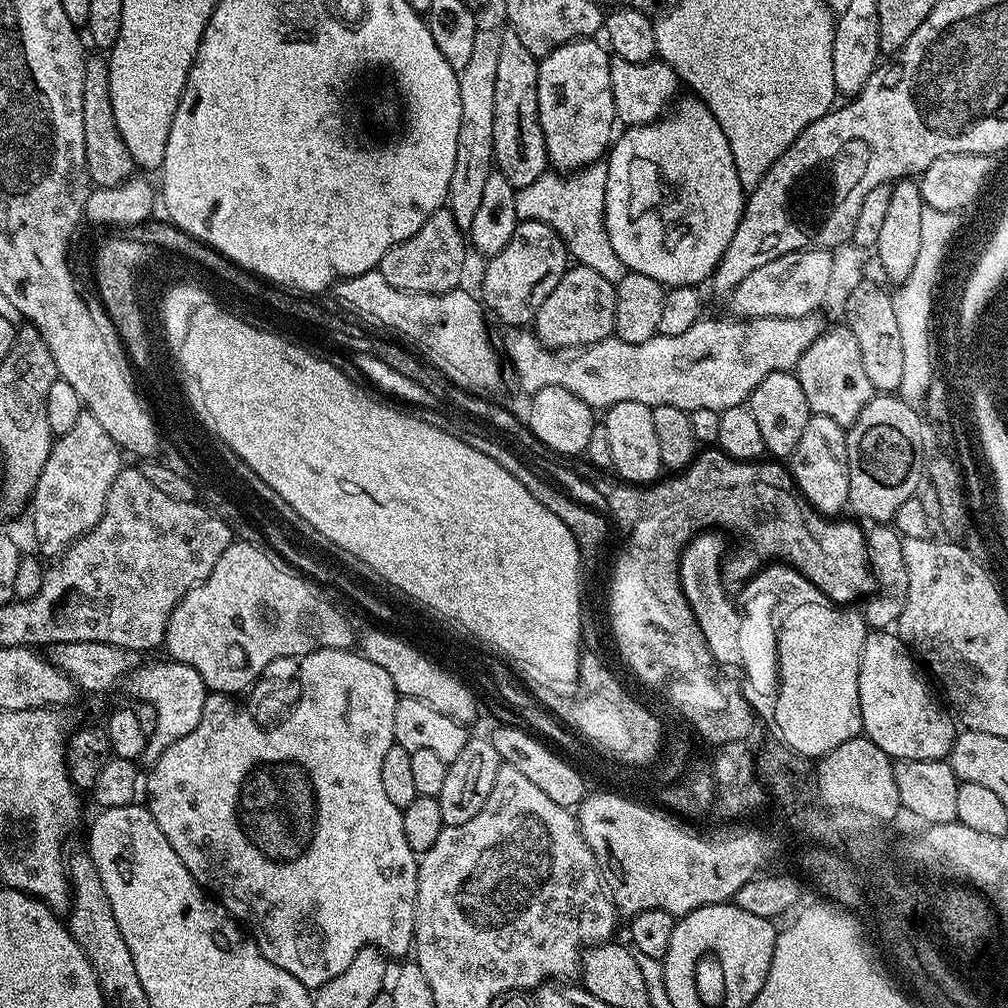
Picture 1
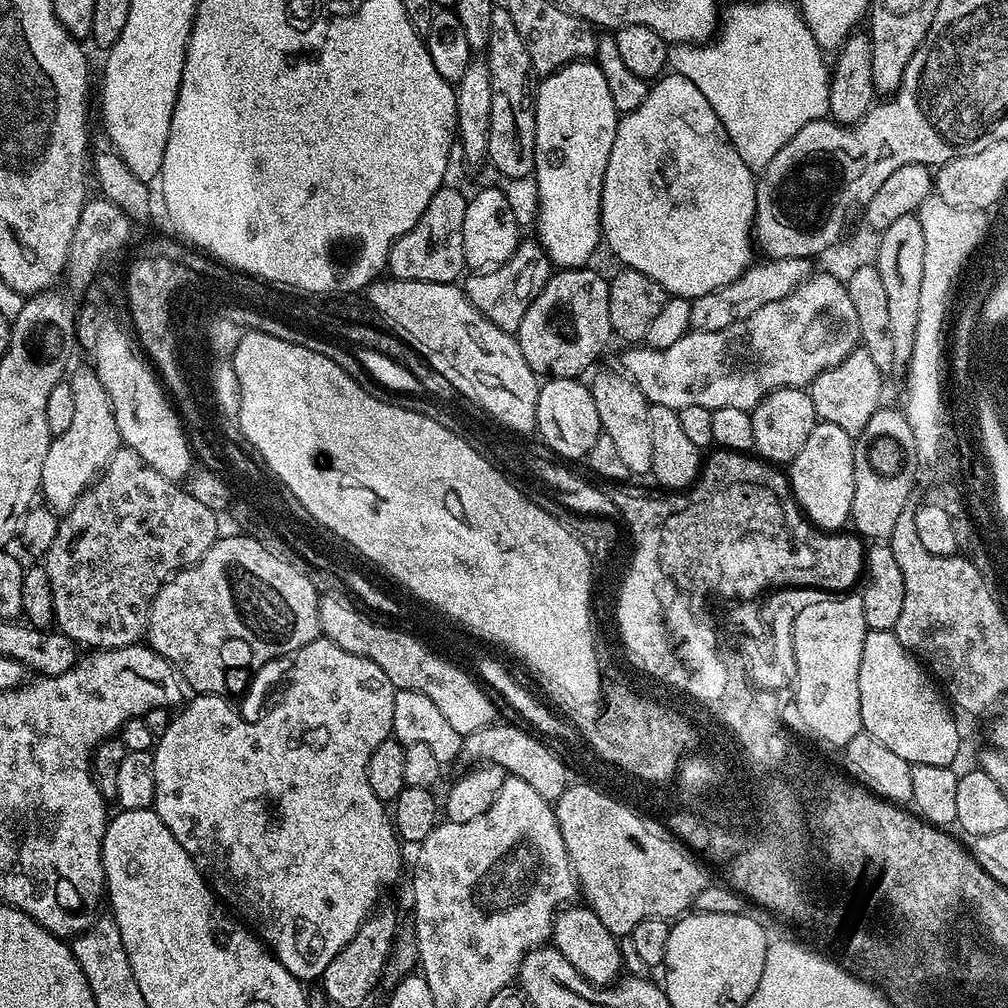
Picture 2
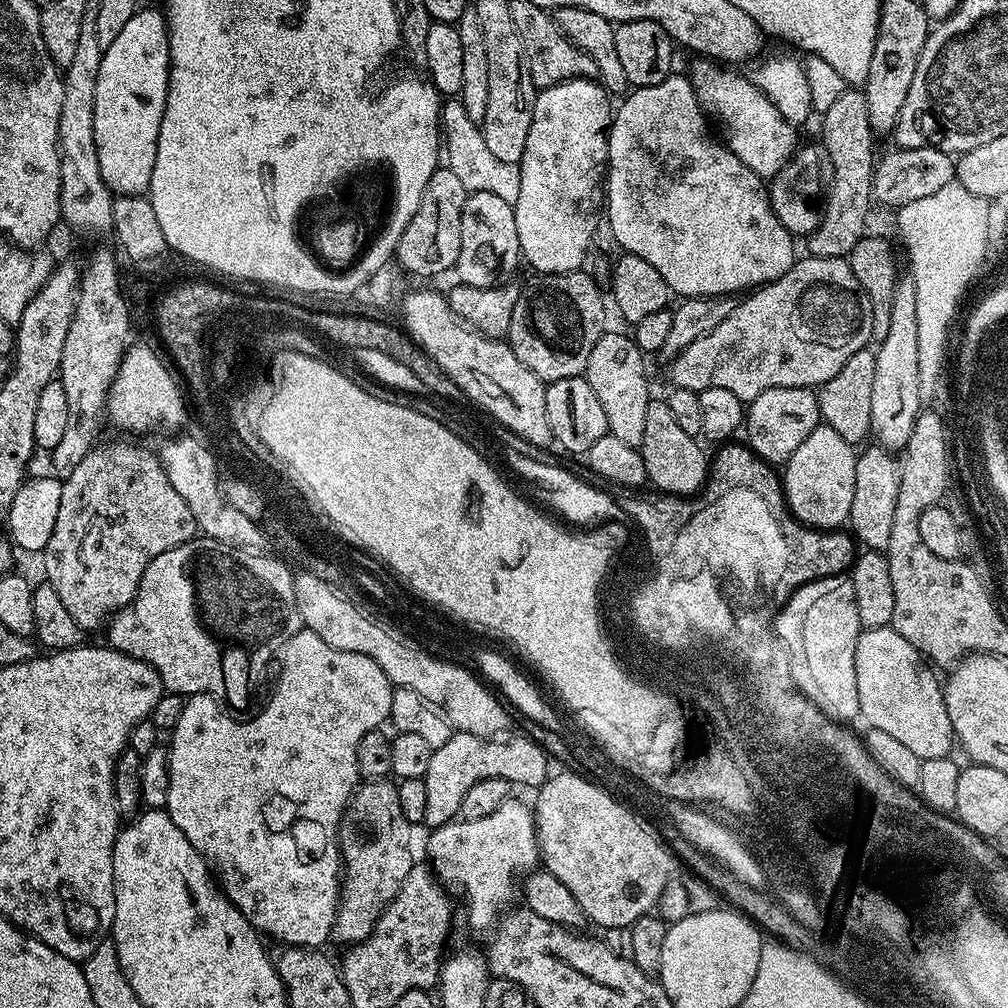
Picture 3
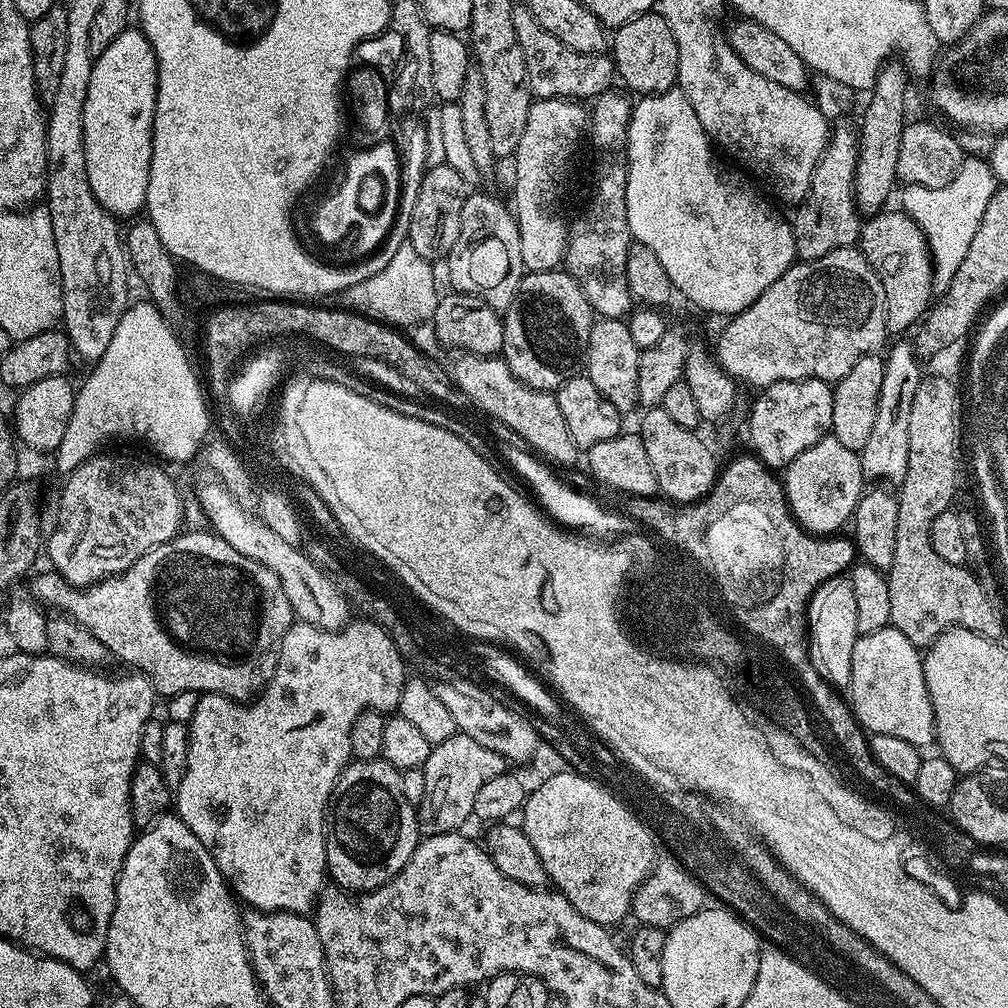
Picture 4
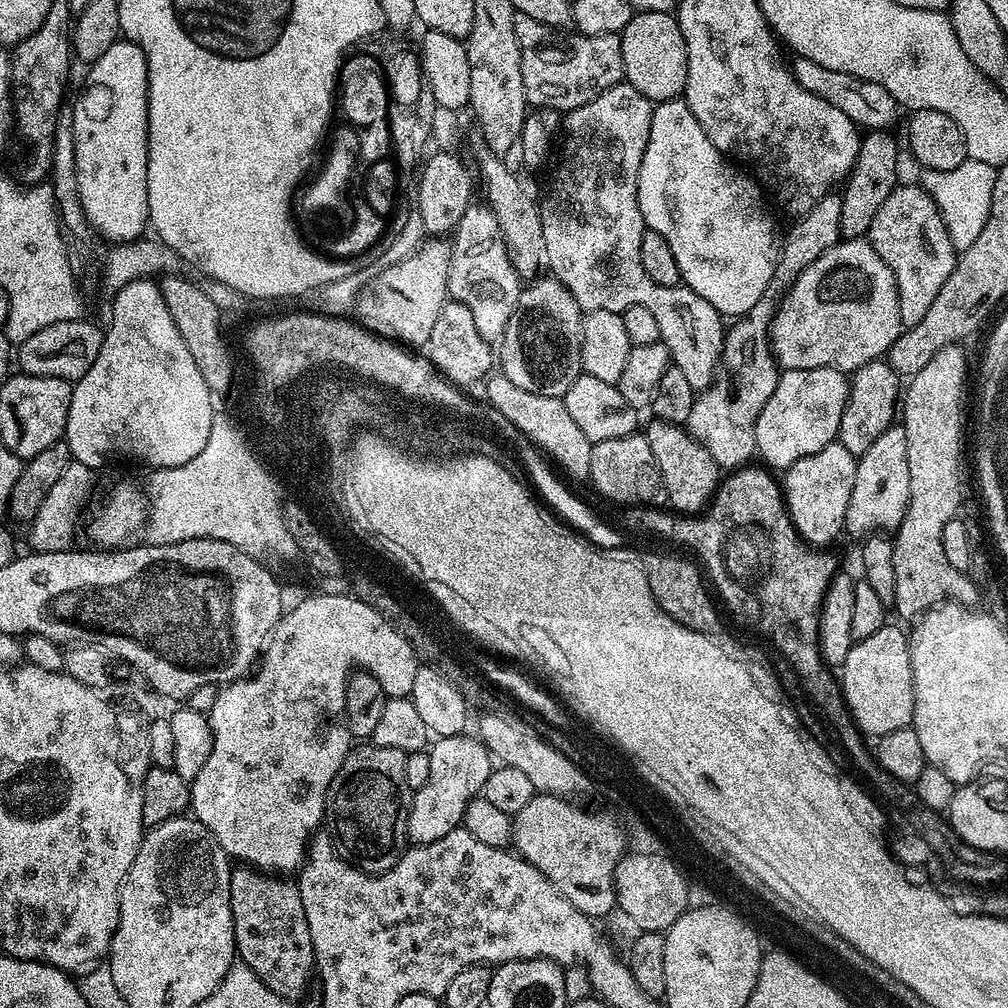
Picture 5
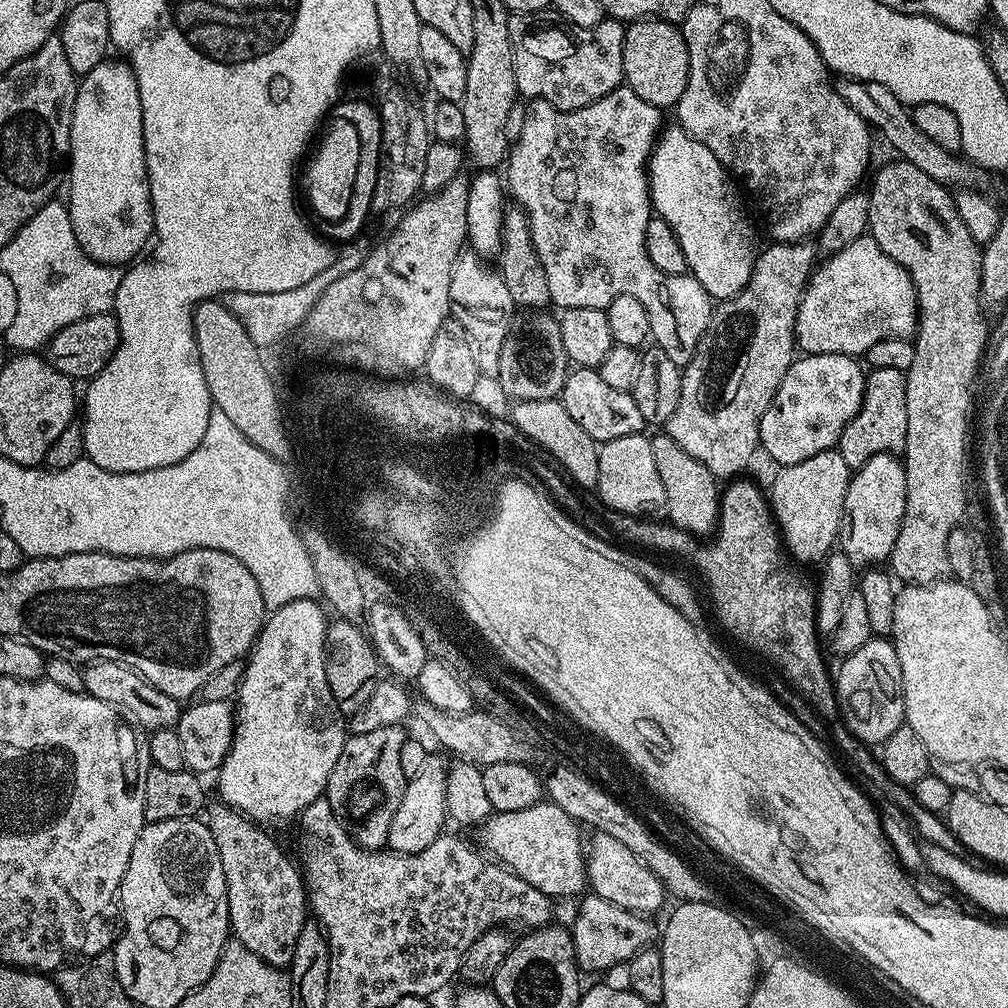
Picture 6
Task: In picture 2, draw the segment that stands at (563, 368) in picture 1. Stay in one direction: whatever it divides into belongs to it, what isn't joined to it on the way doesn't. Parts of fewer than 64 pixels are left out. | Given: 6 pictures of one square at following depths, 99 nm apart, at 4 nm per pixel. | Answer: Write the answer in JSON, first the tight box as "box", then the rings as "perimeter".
{"box":[619,274,859,413],"perimeter":[[[813,274],[793,292],[786,294],[786,298],[770,302],[762,306],[762,310],[754,310],[750,318],[734,322],[723,330],[690,330],[678,338],[674,346],[665,348],[629,347],[632,349],[621,358],[619,367],[629,380],[636,383],[638,390],[642,390],[649,404],[661,404],[677,410],[686,406],[706,406],[713,410],[733,408],[751,413],[774,390],[807,389],[815,376],[842,362],[842,358],[846,358],[859,344],[858,313],[854,311],[854,302],[850,302],[847,283],[827,274]]]}

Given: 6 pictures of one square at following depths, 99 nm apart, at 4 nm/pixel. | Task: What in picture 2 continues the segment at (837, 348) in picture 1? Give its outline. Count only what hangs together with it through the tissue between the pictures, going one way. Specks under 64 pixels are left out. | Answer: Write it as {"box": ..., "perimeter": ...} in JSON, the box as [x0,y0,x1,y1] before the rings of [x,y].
{"box":[806,346,884,434],"perimeter":[[[858,346],[842,362],[822,370],[812,379],[806,391],[809,398],[814,402],[814,410],[817,417],[825,424],[842,426],[842,430],[859,434],[874,418],[874,414],[882,407],[880,395],[884,392],[884,380],[882,370],[874,366],[870,354],[863,346]]]}

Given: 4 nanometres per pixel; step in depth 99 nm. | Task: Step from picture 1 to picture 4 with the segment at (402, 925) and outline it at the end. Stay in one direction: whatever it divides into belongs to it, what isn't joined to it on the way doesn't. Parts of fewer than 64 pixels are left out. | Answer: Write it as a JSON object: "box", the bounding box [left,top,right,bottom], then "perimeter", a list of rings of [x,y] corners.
{"box":[174,618,406,914],"perimeter":[[[365,618],[353,619],[338,632],[328,632],[324,628],[315,628],[313,624],[294,622],[286,630],[284,637],[280,639],[278,651],[280,651],[280,657],[276,660],[272,681],[265,686],[264,693],[253,704],[237,702],[232,697],[219,692],[209,692],[200,696],[192,721],[186,726],[188,753],[186,754],[184,773],[179,784],[175,785],[174,788],[174,812],[182,822],[186,822],[186,826],[190,826],[190,830],[194,830],[198,842],[202,842],[202,846],[206,846],[206,850],[214,858],[214,862],[229,888],[243,903],[245,900],[249,904],[247,905],[249,909],[256,909],[262,913],[297,912],[308,914],[313,911],[326,884],[328,871],[328,851],[324,841],[326,813],[330,808],[336,779],[340,776],[340,771],[353,759],[350,750],[350,730],[356,719],[366,711],[375,710],[381,714],[388,714],[399,709],[406,679],[406,673],[404,673],[406,663],[395,648],[388,631],[380,628],[374,621]]]}

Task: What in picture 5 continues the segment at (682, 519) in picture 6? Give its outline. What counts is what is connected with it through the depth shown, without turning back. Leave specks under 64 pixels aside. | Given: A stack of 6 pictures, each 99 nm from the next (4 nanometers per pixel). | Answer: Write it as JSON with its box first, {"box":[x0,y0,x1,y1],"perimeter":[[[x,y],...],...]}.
{"box":[642,418,722,514],"perimeter":[[[655,418],[649,421],[648,429],[643,429],[642,434],[646,442],[650,442],[654,462],[658,462],[658,470],[666,486],[668,504],[680,514],[699,513],[711,501],[712,494],[722,479],[722,469],[714,462],[714,458],[710,458],[710,454],[706,454],[701,444],[689,434],[687,427]]]}

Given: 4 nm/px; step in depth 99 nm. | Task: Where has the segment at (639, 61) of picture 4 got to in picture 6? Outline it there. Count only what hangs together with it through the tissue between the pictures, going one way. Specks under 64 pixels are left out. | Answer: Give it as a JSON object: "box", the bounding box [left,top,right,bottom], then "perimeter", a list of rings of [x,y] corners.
{"box":[622,18,690,109],"perimeter":[[[645,18],[631,21],[624,29],[622,42],[624,84],[650,106],[675,109],[688,85],[690,58],[684,33],[673,21]]]}

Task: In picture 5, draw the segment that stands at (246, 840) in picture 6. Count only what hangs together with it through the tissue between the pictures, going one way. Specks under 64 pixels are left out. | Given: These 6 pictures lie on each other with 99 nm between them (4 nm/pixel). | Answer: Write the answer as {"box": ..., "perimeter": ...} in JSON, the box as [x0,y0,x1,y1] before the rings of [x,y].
{"box":[230,866,315,1000],"perimeter":[[[250,866],[235,867],[230,882],[230,910],[234,922],[236,953],[241,963],[250,966],[266,982],[266,986],[280,997],[296,1000],[307,989],[306,984],[313,973],[315,960],[299,887],[286,880],[289,879],[262,873]]]}

